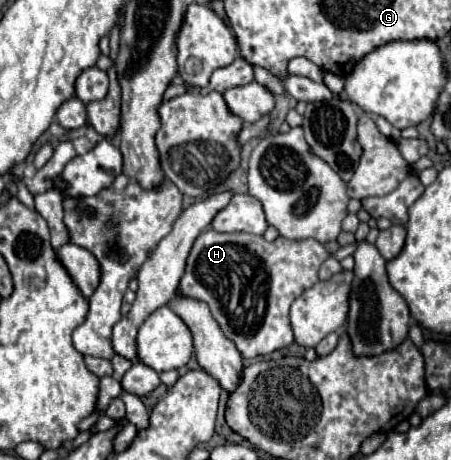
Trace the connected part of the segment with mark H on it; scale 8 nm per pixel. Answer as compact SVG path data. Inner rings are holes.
M207 229L195 239L191 247L191 253L187 257L187 269L179 283L179 295L207 303L213 319L219 323L225 337L235 343L235 347L245 359L253 359L257 355L267 355L277 349L289 347L295 341L289 323L291 303L301 297L305 289L313 287L319 281L317 271L321 261L325 261L327 257L329 253L325 245L321 247L321 243L313 239L291 241L285 237L277 237L273 243L267 243L263 235L219 233L215 229Z

